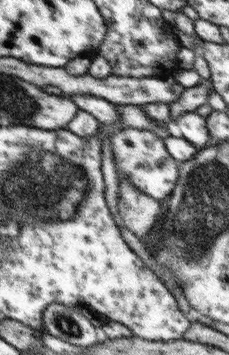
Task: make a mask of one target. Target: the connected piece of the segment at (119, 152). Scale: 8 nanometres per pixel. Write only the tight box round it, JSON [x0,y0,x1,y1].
[110,128,179,201]

